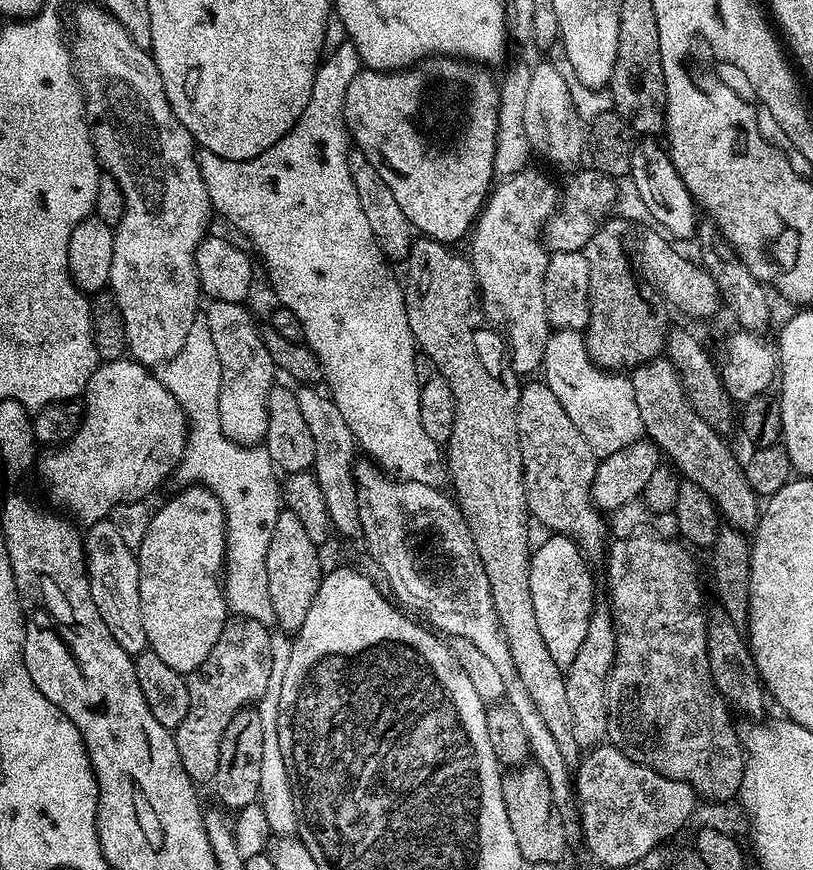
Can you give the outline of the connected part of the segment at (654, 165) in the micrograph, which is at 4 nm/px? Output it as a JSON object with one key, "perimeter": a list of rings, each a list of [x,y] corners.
{"perimeter":[[[656,138],[637,139],[630,158],[630,166],[630,181],[632,180],[633,186],[636,187],[636,196],[644,203],[645,210],[661,224],[659,227],[669,237],[677,241],[691,241],[698,231],[698,205],[692,199],[690,190],[686,190],[676,167],[672,165],[667,147]]]}

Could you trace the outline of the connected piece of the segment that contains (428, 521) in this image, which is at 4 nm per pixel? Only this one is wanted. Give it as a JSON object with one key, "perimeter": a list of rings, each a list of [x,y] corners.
{"perimeter":[[[361,461],[353,467],[361,537],[366,542],[371,558],[385,573],[393,592],[391,595],[405,609],[413,613],[421,612],[425,616],[423,619],[437,633],[474,642],[480,656],[488,659],[489,666],[504,683],[507,703],[512,705],[514,714],[518,714],[526,730],[531,759],[542,770],[542,774],[546,774],[546,782],[550,782],[552,806],[562,818],[568,843],[579,845],[582,833],[573,773],[572,776],[568,773],[571,772],[570,765],[562,758],[562,750],[558,750],[554,734],[546,730],[542,714],[538,714],[538,708],[534,706],[530,694],[526,694],[526,686],[522,686],[514,670],[508,643],[494,610],[494,598],[490,594],[485,567],[482,566],[473,536],[455,499],[451,495],[446,496],[443,489],[432,488],[422,482],[385,476],[373,461]]]}

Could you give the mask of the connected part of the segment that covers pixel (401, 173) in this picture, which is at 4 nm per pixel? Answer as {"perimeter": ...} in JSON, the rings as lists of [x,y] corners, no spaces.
{"perimeter":[[[435,54],[410,68],[394,72],[373,72],[361,70],[346,86],[346,102],[344,103],[344,121],[350,133],[350,140],[360,153],[370,161],[382,174],[382,182],[390,186],[398,206],[402,206],[402,214],[411,222],[413,229],[421,237],[439,240],[442,244],[455,245],[471,233],[475,223],[480,218],[484,202],[488,199],[493,187],[496,171],[494,170],[494,150],[496,149],[496,135],[498,134],[498,112],[500,110],[500,86],[497,77],[492,77],[487,67],[475,62],[461,60],[454,56],[437,56]]]}

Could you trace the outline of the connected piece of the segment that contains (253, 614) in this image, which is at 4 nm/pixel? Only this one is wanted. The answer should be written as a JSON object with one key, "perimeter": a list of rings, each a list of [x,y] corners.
{"perimeter":[[[203,318],[193,322],[186,342],[182,342],[182,350],[163,365],[162,379],[188,420],[188,445],[175,470],[175,479],[180,479],[184,486],[208,488],[224,507],[226,540],[222,583],[228,611],[271,625],[276,615],[270,602],[270,581],[266,578],[266,550],[270,547],[274,522],[282,511],[282,484],[267,447],[235,444],[222,434],[218,422],[222,366],[218,366],[218,350],[214,350],[210,326]]]}

